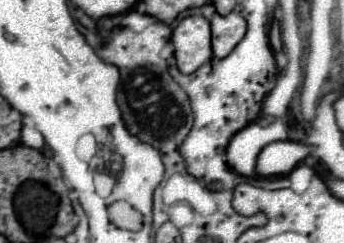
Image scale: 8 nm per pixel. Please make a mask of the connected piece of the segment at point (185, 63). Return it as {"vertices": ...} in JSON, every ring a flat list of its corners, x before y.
{"vertices":[[201,16,183,18,173,30,171,38,175,46,177,68,181,74,193,74,201,64,209,62,211,52,211,28]]}

